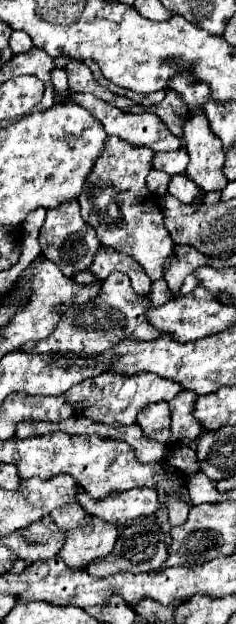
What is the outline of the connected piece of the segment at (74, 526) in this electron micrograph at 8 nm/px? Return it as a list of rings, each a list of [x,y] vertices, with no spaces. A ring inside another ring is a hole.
[[[66,504],[66,506],[60,508],[60,512],[56,510],[50,516],[56,516],[56,524],[58,524],[60,532],[64,532],[64,536],[66,536],[64,546],[58,552],[58,558],[62,558],[66,562],[66,566],[70,566],[74,570],[84,570],[90,562],[100,560],[100,558],[108,556],[108,552],[112,552],[114,542],[118,538],[116,526],[86,514],[80,504]]]

